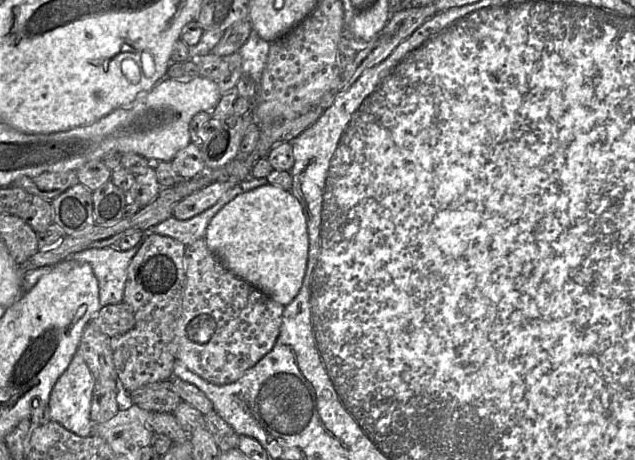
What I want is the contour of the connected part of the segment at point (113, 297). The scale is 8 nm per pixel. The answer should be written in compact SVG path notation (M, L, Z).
M141 243L128 251L121 251L116 246L102 249L87 249L72 255L68 259L88 263L99 282L99 301L102 307L123 303L124 290L127 280L127 270L131 260L141 247Z

